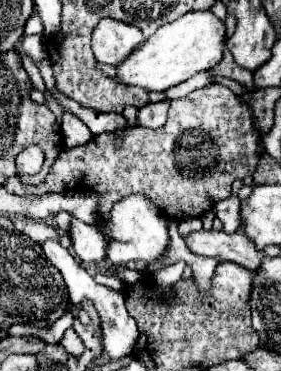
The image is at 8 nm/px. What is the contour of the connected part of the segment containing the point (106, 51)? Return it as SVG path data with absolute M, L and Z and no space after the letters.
M104 18L92 32L92 52L102 64L124 62L138 46L146 42L144 34L130 24Z

